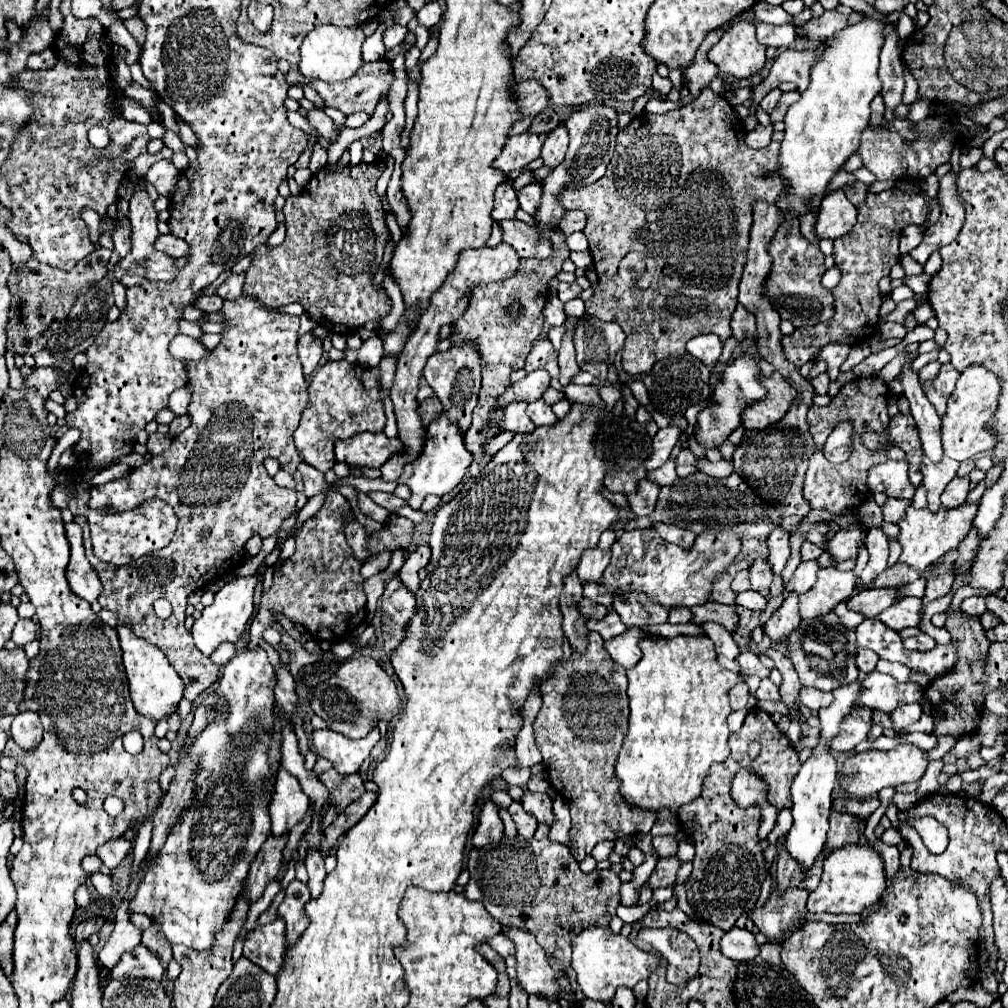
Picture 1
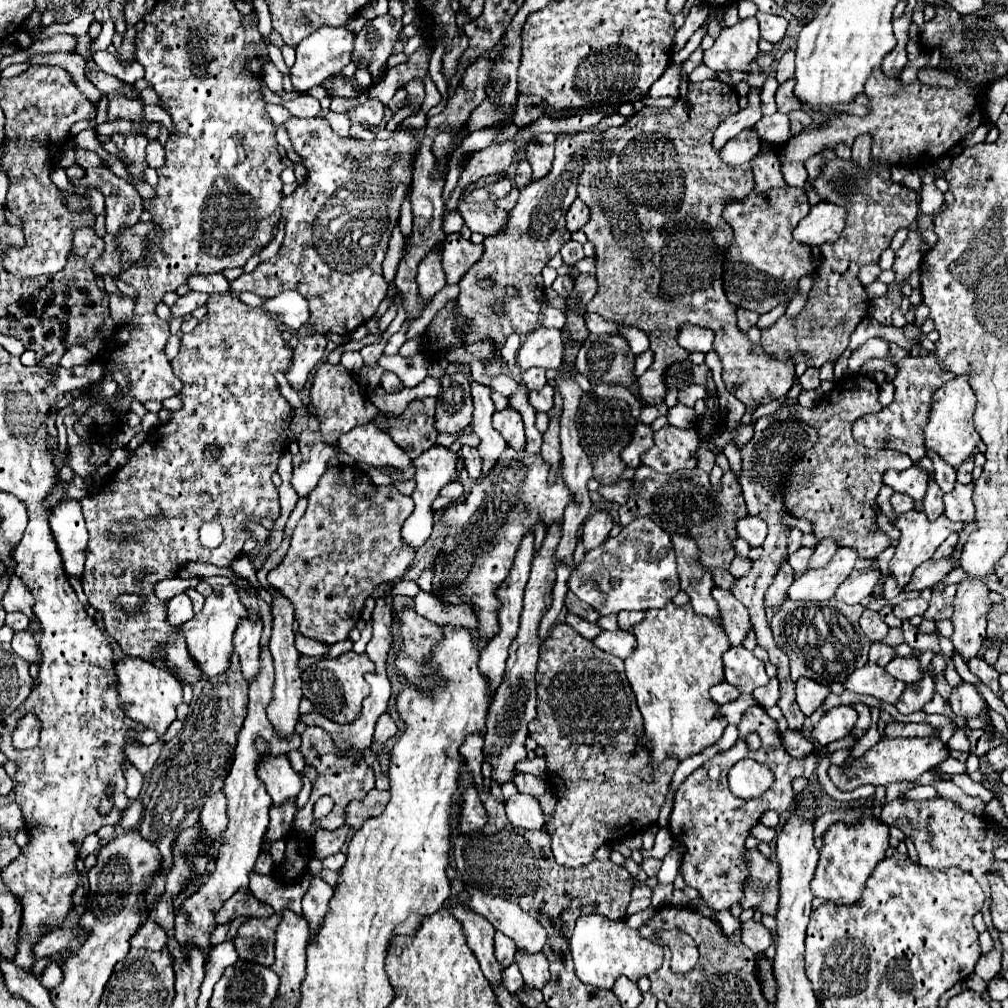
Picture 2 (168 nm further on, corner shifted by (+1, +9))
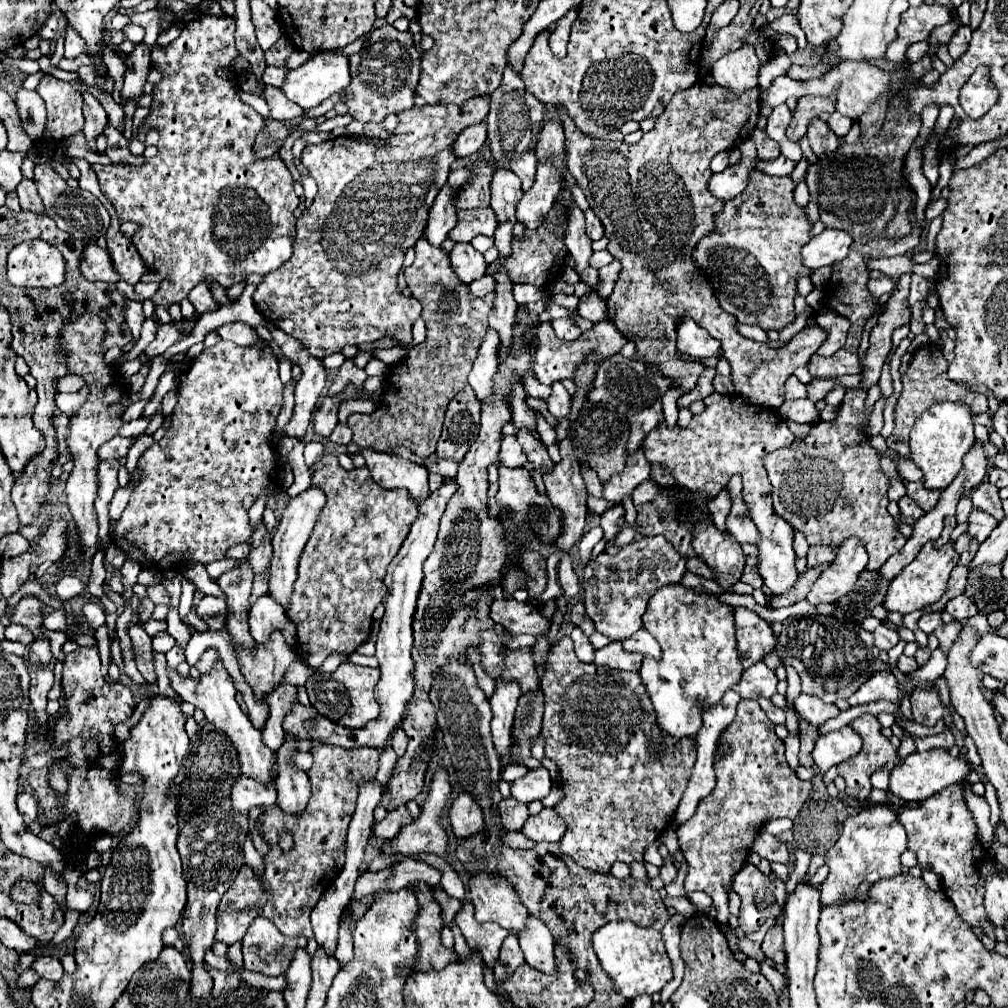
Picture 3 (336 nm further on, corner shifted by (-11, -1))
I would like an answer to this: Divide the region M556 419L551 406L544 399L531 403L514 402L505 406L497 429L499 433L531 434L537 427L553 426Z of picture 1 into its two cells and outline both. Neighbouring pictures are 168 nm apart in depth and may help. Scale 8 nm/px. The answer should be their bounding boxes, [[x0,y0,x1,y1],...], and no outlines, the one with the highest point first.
[[527,399,557,427],[497,402,537,434]]

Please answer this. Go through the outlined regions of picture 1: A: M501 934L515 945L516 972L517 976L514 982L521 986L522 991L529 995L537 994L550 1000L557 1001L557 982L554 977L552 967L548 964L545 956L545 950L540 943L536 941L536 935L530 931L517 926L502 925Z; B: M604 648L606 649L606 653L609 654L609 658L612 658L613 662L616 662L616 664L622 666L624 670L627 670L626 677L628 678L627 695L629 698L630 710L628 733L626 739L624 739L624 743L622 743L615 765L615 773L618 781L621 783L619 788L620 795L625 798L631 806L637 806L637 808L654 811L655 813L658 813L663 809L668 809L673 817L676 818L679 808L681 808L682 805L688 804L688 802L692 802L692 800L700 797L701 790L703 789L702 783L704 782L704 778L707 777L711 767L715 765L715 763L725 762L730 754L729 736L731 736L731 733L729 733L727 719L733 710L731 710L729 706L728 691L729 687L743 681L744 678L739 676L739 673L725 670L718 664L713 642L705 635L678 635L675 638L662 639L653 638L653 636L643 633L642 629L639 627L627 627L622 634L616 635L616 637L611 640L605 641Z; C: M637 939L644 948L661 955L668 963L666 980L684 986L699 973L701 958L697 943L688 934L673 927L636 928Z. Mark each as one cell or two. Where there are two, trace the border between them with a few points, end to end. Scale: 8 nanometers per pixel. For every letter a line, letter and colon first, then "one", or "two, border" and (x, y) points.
A: one
B: two, border (652, 638), (644, 638), (637, 645), (641, 656), (627, 670)
C: one

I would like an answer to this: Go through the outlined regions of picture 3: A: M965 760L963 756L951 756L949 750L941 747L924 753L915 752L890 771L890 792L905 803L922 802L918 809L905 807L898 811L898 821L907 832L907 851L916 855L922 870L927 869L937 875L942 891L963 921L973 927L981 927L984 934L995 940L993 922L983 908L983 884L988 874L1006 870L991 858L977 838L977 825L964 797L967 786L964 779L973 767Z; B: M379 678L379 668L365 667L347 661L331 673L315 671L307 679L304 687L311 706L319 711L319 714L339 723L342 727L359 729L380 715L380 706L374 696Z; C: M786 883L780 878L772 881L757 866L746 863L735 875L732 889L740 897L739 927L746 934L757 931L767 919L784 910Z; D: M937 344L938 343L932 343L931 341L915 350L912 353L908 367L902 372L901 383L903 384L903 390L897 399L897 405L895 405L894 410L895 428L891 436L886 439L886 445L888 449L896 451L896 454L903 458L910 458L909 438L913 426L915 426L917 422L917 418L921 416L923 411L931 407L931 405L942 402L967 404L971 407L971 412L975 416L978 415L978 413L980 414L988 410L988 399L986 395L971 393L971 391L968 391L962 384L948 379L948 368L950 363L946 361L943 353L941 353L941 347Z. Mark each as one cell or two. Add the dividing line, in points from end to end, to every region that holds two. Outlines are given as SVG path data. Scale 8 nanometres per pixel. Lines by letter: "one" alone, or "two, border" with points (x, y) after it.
A: two, border (963, 782), (947, 785), (931, 794), (922, 802)
B: one
C: one
D: one

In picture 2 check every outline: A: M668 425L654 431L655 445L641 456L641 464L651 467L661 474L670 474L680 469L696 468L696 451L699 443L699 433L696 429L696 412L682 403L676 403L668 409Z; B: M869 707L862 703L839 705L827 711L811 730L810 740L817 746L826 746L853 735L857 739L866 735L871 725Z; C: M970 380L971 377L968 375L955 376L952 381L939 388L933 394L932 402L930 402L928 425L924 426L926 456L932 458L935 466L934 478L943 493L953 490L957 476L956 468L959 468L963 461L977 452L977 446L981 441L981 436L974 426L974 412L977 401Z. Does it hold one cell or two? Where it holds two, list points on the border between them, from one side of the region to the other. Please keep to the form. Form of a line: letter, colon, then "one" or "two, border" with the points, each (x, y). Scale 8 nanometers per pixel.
A: two, border (668, 425), (671, 424), (679, 428), (695, 428)
B: two, border (851, 706), (858, 714), (850, 731), (851, 733)
C: two, border (927, 451), (931, 449), (950, 465), (956, 467)

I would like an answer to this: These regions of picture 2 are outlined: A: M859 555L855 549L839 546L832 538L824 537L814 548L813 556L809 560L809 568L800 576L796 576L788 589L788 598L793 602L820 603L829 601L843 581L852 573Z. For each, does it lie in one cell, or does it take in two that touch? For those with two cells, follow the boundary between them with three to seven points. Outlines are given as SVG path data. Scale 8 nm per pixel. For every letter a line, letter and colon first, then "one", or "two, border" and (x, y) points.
A: two, border (840, 546), (826, 565), (809, 568)

